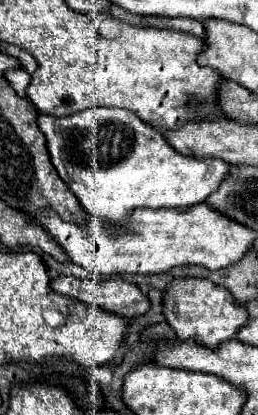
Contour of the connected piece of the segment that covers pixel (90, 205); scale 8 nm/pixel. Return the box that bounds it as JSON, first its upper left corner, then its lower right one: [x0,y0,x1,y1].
[38,108,230,222]

